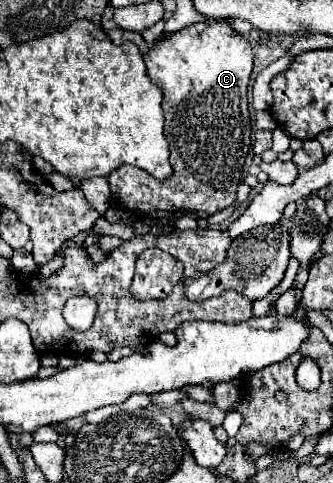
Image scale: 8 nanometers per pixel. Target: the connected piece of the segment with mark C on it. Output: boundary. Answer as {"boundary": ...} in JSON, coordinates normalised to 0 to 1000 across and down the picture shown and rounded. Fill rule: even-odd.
{"boundary":[[[622,43],[556,56],[526,72],[471,81],[465,93],[435,110],[441,155],[489,188],[489,230],[495,230],[495,280],[508,280],[514,300],[514,346],[520,362],[477,375],[447,366],[429,350],[363,342],[327,362],[327,387],[339,416],[381,437],[411,445],[453,445],[465,437],[604,437],[652,441],[682,433],[712,412],[712,387],[730,375],[730,342],[754,300],[754,246],[742,230],[742,176],[760,143],[760,106],[742,81],[706,68],[676,43]]]}

